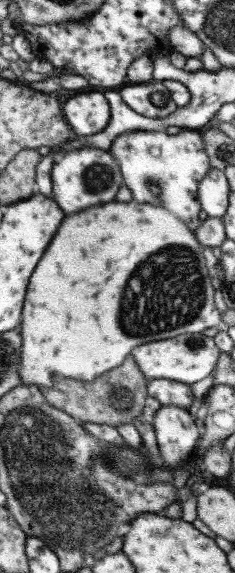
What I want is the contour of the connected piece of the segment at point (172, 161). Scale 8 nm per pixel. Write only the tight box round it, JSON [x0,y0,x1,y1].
[108,129,211,231]

